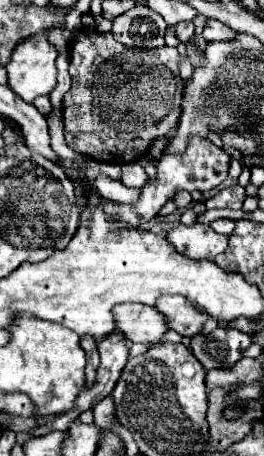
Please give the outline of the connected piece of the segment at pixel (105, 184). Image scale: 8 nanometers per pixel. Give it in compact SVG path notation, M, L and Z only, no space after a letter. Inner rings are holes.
M104 175L96 179L94 189L98 189L98 193L102 193L106 199L120 201L120 203L136 203L140 199L140 189L126 187L122 181L114 181Z

